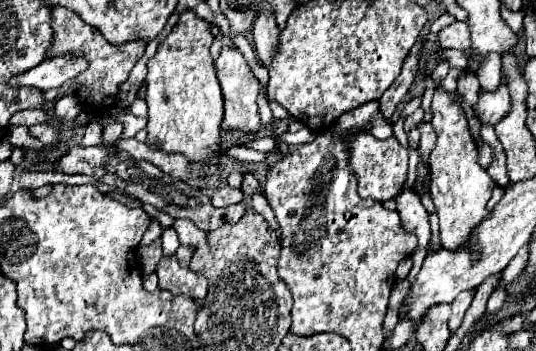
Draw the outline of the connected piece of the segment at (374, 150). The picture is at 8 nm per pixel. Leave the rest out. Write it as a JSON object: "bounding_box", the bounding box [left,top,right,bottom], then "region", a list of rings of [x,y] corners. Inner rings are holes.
{"bounding_box":[345,133,407,201],"region":[[[353,133],[345,139],[349,147],[349,167],[357,177],[357,193],[359,197],[389,201],[395,199],[403,191],[403,183],[407,177],[407,151],[399,145],[395,135],[387,139],[377,139],[369,133]]]}

